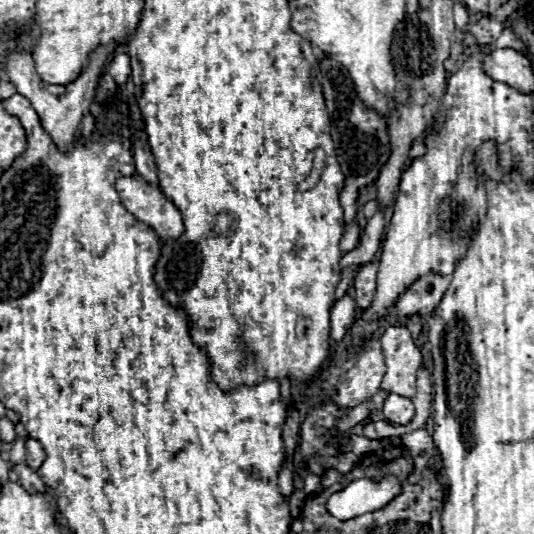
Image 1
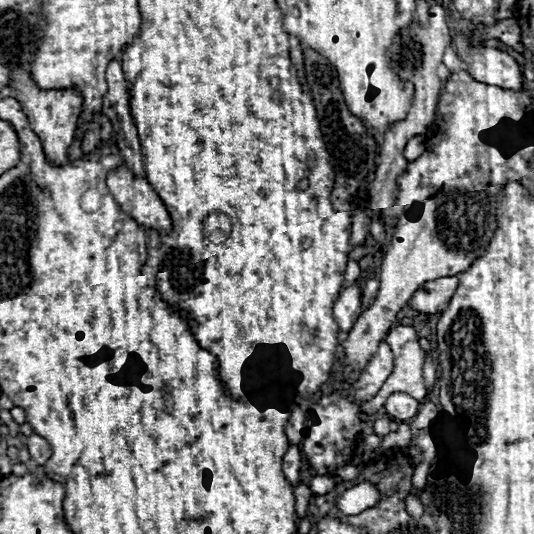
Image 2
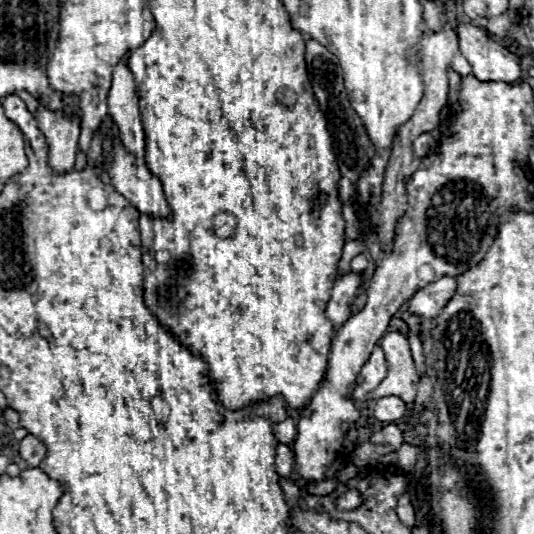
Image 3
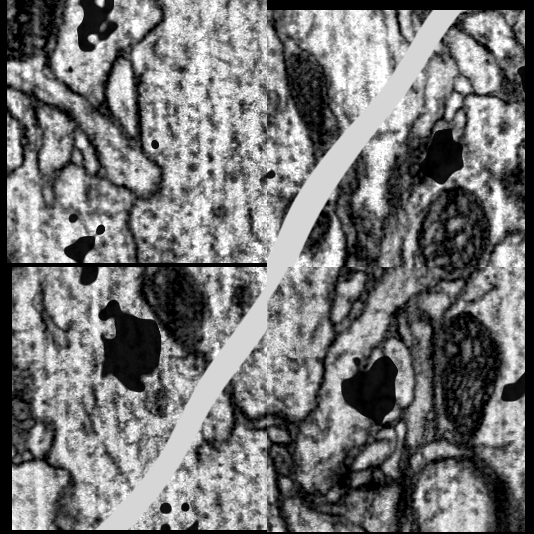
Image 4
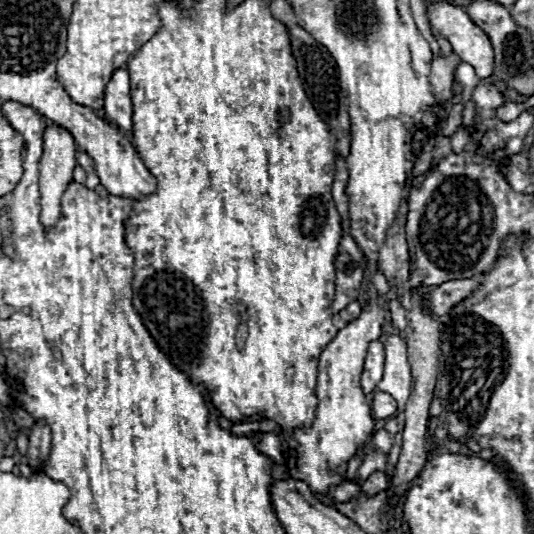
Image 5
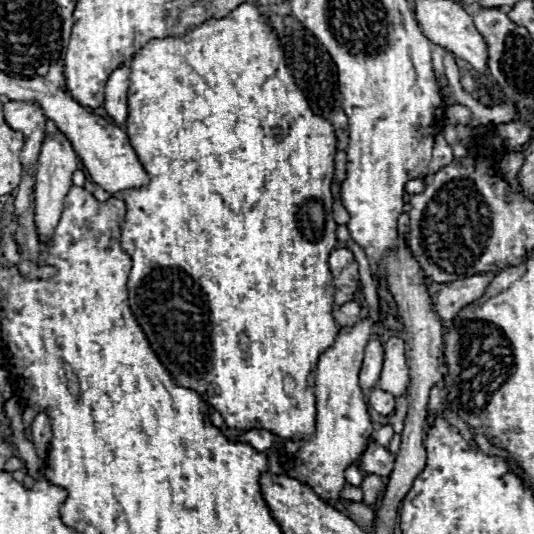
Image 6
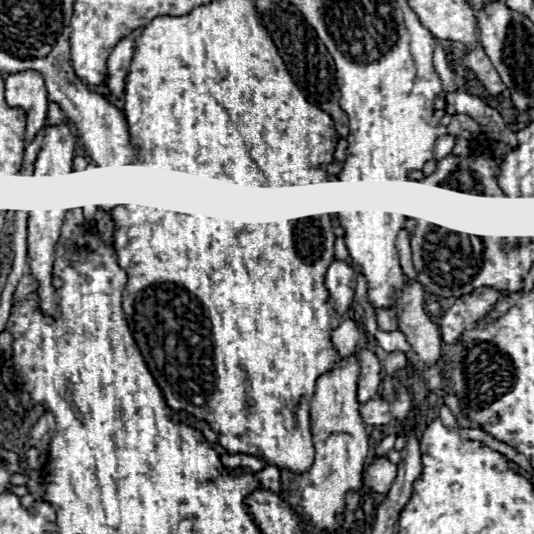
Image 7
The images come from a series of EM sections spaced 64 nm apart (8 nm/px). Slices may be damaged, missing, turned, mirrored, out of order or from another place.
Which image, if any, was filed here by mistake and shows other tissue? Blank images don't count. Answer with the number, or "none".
none

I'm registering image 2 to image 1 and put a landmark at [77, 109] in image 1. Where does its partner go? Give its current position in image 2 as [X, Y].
[70, 111]

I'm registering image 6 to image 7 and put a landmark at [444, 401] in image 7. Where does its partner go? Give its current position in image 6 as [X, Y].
[445, 390]

